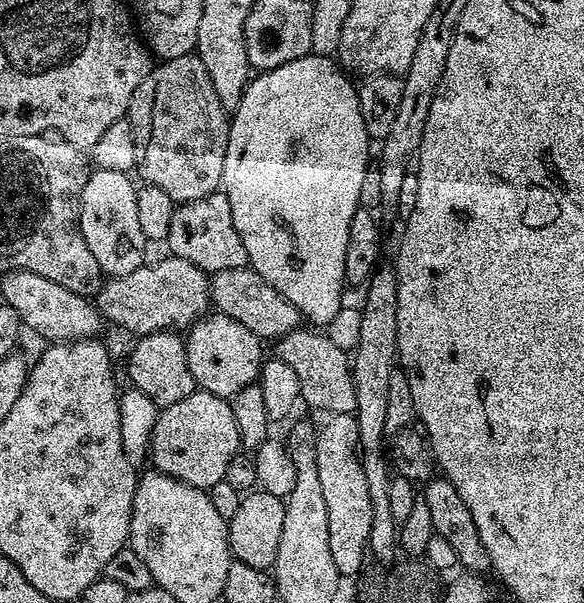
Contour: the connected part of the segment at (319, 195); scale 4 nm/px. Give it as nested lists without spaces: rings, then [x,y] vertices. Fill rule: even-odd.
[[[309,53],[289,64],[281,64],[281,68],[256,73],[247,83],[247,88],[241,96],[241,104],[229,118],[221,190],[229,200],[233,224],[241,236],[241,244],[245,244],[250,269],[256,270],[265,281],[273,284],[273,288],[277,288],[277,292],[281,292],[281,296],[285,296],[285,300],[289,300],[289,304],[293,304],[293,308],[297,308],[300,315],[306,321],[308,318],[311,321],[308,323],[315,328],[326,327],[345,305],[343,290],[345,291],[347,281],[345,248],[349,244],[349,220],[353,220],[353,212],[360,209],[361,184],[365,181],[365,172],[372,161],[370,145],[372,146],[372,143],[365,132],[365,120],[361,120],[361,104],[356,83],[348,77],[334,57],[323,58],[319,54]]]

